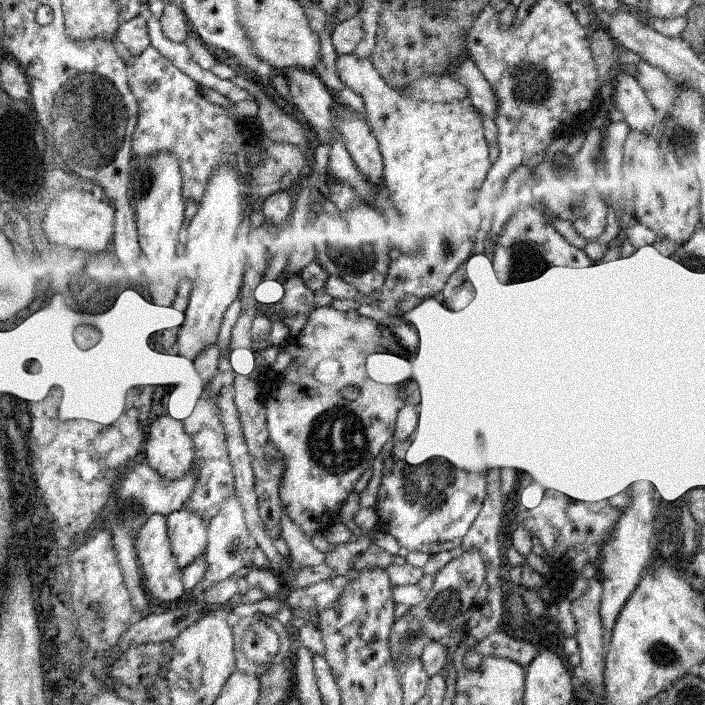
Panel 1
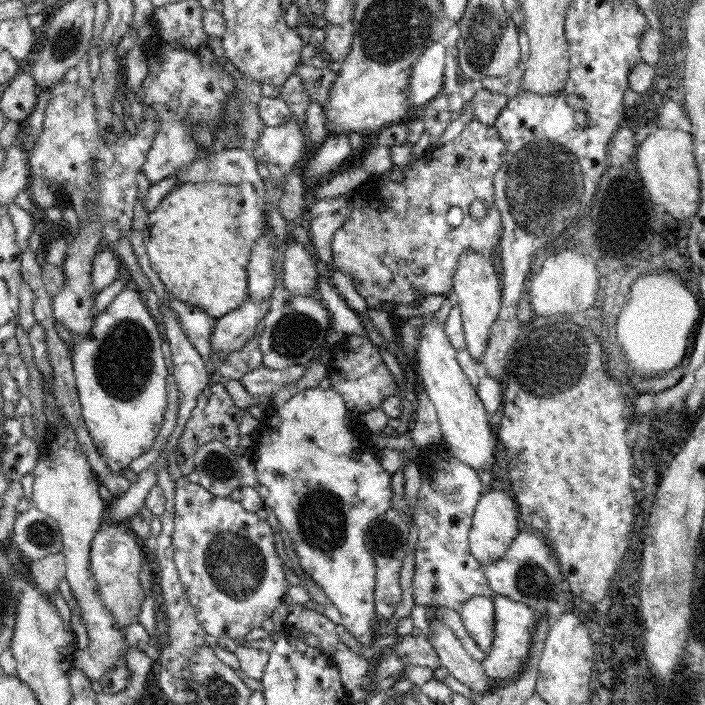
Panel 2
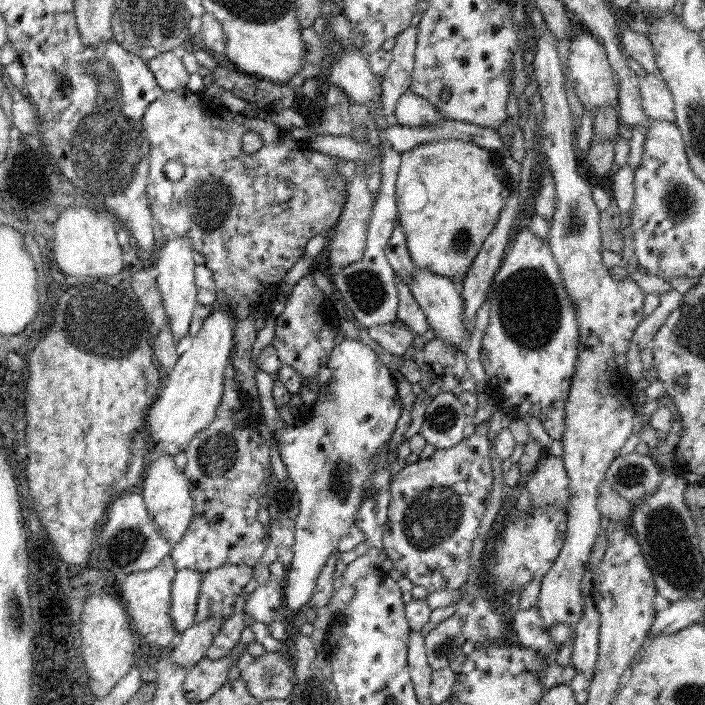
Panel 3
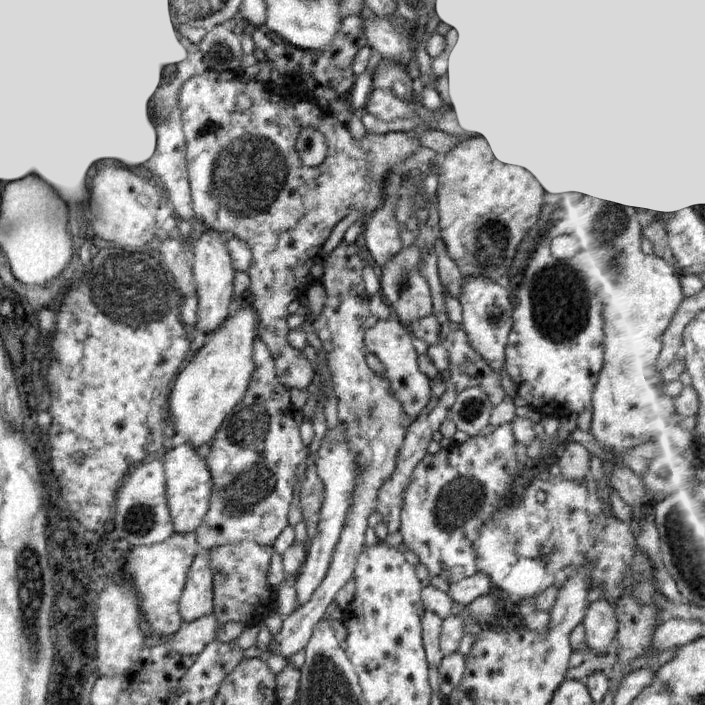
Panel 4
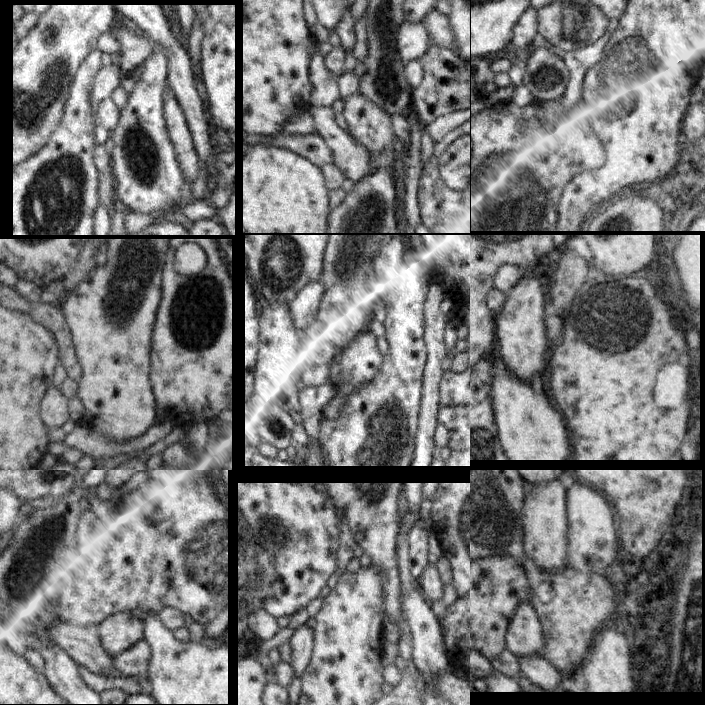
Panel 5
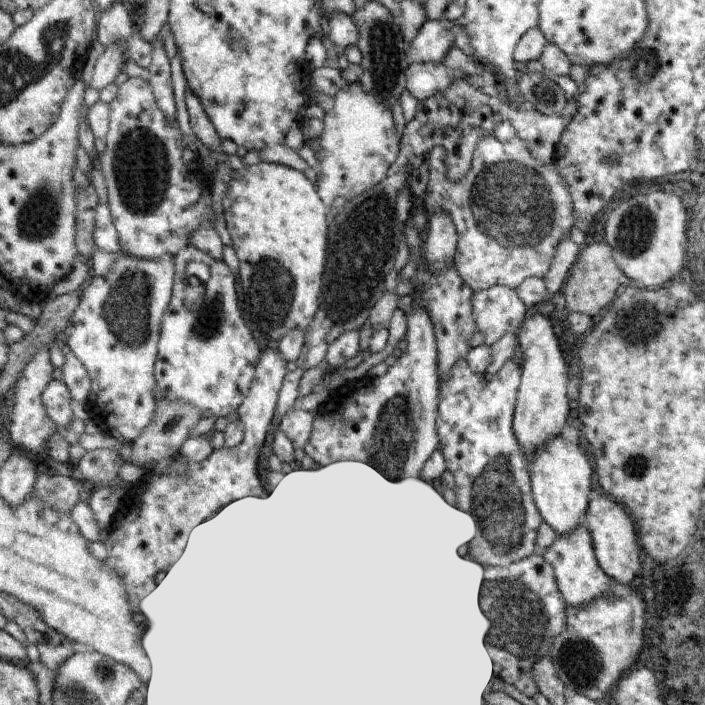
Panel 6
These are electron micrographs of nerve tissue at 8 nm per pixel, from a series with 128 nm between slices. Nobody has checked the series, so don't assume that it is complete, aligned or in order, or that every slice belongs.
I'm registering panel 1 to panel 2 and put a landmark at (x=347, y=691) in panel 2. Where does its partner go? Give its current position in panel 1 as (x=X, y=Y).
(x=312, y=616)

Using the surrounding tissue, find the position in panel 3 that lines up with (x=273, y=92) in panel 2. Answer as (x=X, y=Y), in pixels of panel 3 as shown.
(x=381, y=42)

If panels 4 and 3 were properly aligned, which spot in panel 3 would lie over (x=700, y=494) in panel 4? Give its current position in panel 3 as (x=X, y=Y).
(x=677, y=505)

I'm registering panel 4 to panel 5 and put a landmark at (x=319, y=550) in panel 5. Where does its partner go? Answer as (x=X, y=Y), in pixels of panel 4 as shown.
(x=410, y=516)

